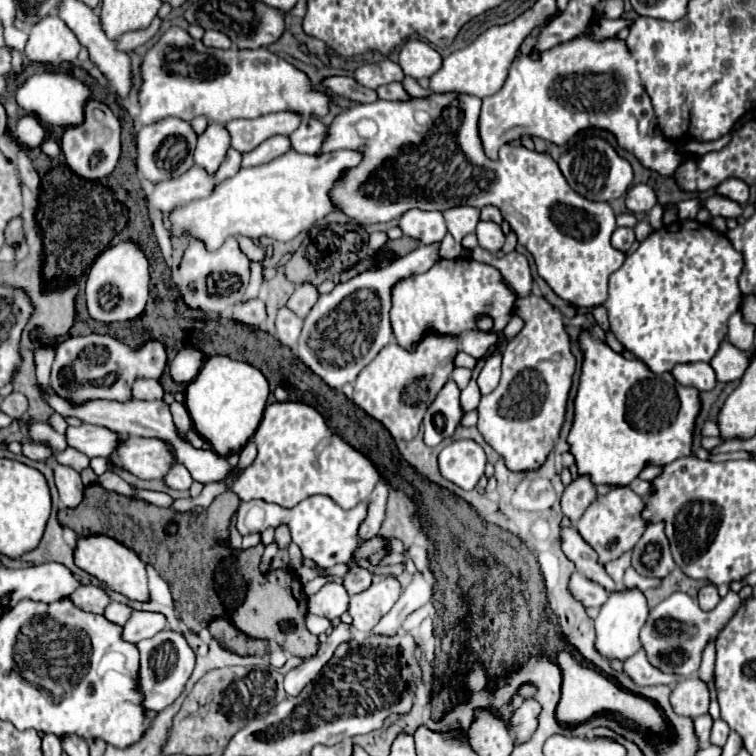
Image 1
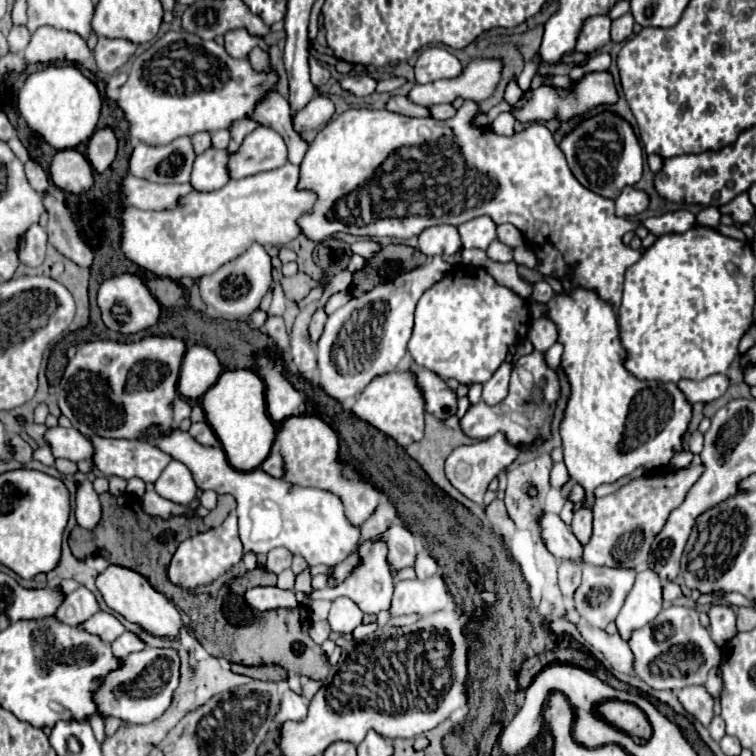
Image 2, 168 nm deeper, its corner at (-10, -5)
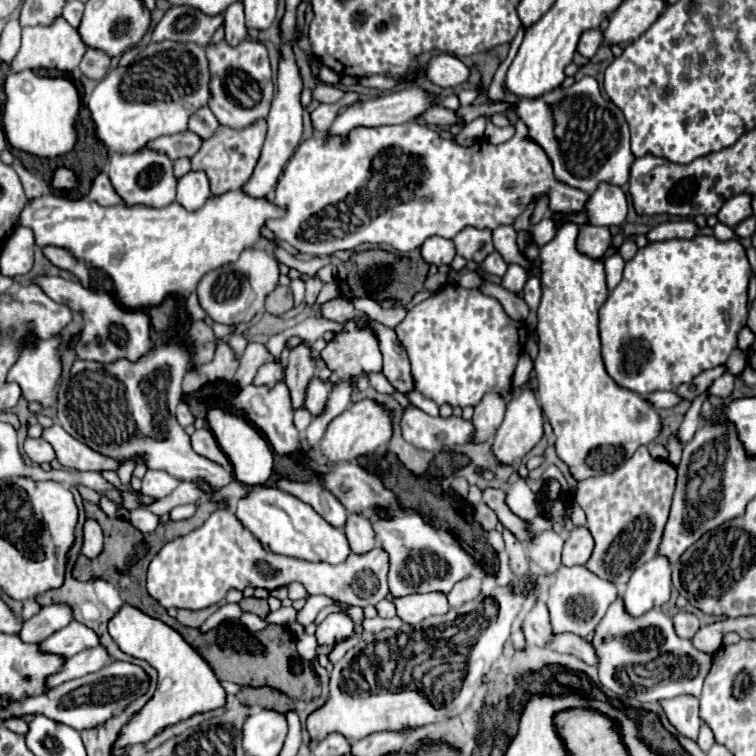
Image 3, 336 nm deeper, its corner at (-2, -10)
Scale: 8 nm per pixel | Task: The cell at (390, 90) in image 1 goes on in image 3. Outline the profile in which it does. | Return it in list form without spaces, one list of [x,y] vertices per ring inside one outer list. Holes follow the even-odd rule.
[[[582,77],[568,89],[554,89],[538,99],[520,99],[518,103],[496,101],[490,105],[460,107],[456,113],[466,121],[476,117],[490,119],[492,115],[514,113],[526,127],[530,137],[548,153],[554,163],[554,177],[560,183],[592,193],[598,183],[606,181],[612,185],[624,185],[630,175],[634,155],[630,151],[628,123],[622,111],[602,95],[600,85],[594,77]]]

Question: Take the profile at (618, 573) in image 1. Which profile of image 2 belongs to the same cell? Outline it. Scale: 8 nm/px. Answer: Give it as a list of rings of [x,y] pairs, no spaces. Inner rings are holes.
[[[584,564],[582,566],[584,574],[582,574],[582,586],[576,592],[576,608],[578,612],[596,628],[606,628],[610,622],[616,620],[626,594],[630,592],[632,584],[634,584],[634,576],[636,570],[620,570],[620,568],[604,568],[604,566],[590,566]]]

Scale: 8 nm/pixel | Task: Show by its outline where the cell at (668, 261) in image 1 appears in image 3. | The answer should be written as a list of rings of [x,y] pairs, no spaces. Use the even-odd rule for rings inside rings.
[[[696,235],[692,239],[674,239],[674,241],[662,241],[662,243],[650,243],[644,249],[638,249],[636,257],[626,263],[624,277],[620,285],[610,291],[606,303],[600,309],[600,339],[602,339],[602,357],[608,375],[614,379],[616,385],[630,389],[638,395],[648,395],[652,391],[674,391],[682,383],[690,383],[698,373],[712,369],[716,365],[722,365],[728,361],[730,353],[736,349],[736,335],[746,325],[748,317],[748,279],[750,279],[750,263],[746,257],[746,249],[740,245],[738,239],[730,241],[716,241],[712,235]]]

